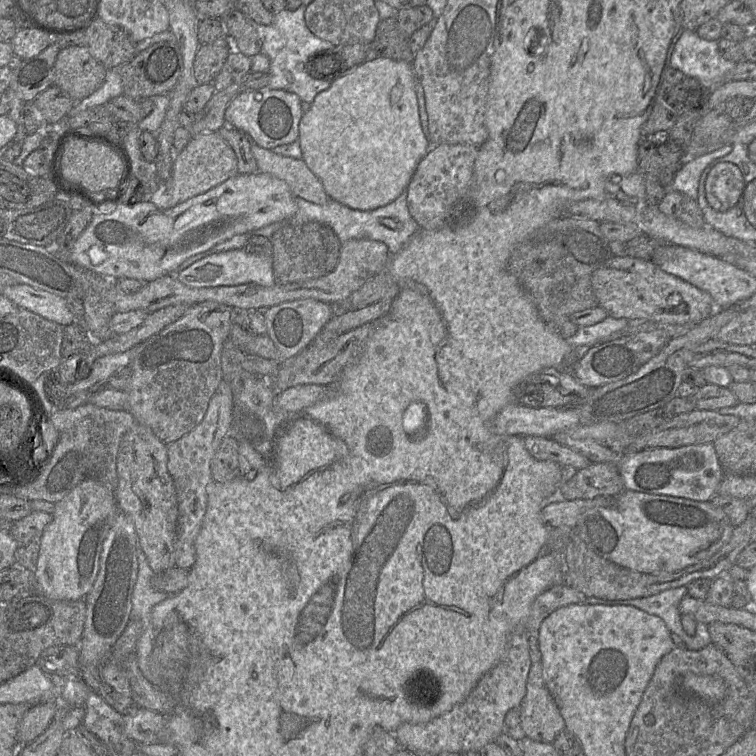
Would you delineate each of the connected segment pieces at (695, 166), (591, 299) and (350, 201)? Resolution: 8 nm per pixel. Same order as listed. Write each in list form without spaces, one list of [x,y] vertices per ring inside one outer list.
[[[728,143],[723,147],[701,155],[689,162],[685,162],[676,173],[671,188],[684,193],[690,198],[697,199],[700,177],[705,168],[714,160],[724,157],[733,149],[733,144]]]
[[[583,216],[560,217],[533,231],[511,252],[509,270],[532,298],[548,328],[565,339],[572,336],[579,328],[570,321],[570,315],[598,304],[592,288],[591,276],[596,269],[615,256],[609,242],[600,230],[600,222]]]
[[[379,57],[375,60],[364,62],[345,73],[337,71],[334,76],[330,75],[329,77],[336,77],[336,79],[332,81],[331,86],[327,90],[316,95],[309,111],[304,113],[300,121],[299,141],[302,150],[302,159],[309,169],[319,178],[330,199],[361,211],[369,211],[383,207],[402,194],[411,181],[419,162],[429,152],[429,140],[421,126],[418,99],[414,90],[415,72],[412,64],[405,61]]]

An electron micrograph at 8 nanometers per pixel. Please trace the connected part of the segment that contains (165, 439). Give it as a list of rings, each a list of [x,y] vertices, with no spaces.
[[[205,301],[191,306],[188,311],[181,316],[178,320],[167,325],[157,334],[153,335],[145,342],[137,345],[137,355],[134,357],[130,364],[132,369],[132,378],[129,387],[124,390],[128,395],[127,411],[134,416],[137,423],[140,423],[150,428],[153,433],[166,445],[169,445],[181,437],[192,431],[203,420],[211,398],[216,393],[219,384],[222,381],[222,368],[221,368],[221,353],[225,340],[229,337],[231,322],[232,307],[220,304],[214,301]]]

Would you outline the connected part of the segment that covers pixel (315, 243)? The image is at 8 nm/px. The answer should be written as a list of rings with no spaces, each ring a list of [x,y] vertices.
[[[285,219],[279,221],[285,224],[278,229],[271,238],[273,244],[273,271],[276,283],[286,284],[319,278],[330,273],[337,265],[342,247],[336,234],[331,228],[315,221],[294,223],[291,220],[292,219]]]

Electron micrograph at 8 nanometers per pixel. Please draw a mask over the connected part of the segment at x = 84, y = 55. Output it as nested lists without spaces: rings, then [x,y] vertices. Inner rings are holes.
[[[86,46],[62,48],[54,64],[54,85],[80,101],[101,87],[107,71]]]

